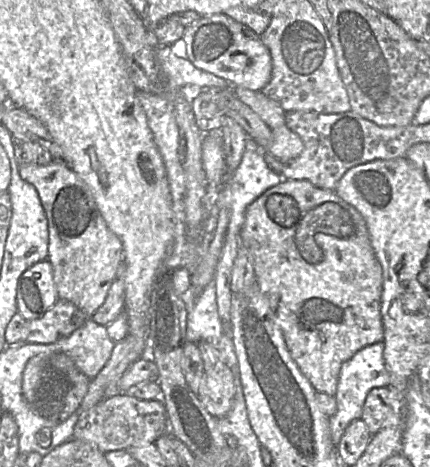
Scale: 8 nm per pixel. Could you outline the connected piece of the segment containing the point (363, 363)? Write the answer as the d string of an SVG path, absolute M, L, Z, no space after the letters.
M383 341L377 342L362 348L342 364L335 394L337 409L329 417L330 436L335 446L340 442L347 426L352 421L361 419L363 405L368 392L373 388L389 386L390 374L385 365L383 352Z

